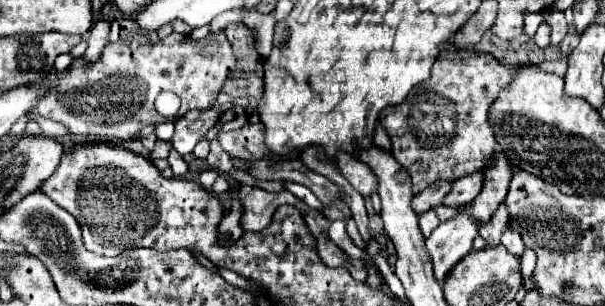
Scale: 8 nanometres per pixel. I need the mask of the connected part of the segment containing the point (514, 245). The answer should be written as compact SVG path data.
M510 225L504 229L504 233L502 233L502 237L500 237L500 243L502 243L510 253L516 253L518 257L520 257L522 251L524 251L524 243L522 243L520 233L518 233L516 229L512 229Z

